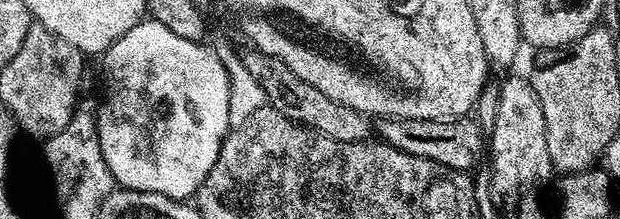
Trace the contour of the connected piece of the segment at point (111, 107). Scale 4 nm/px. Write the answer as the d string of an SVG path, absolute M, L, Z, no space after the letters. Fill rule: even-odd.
M141 20L137 26L130 28L130 32L123 34L117 42L113 42L108 47L102 61L108 65L108 95L100 102L96 131L102 148L102 156L110 168L115 185L125 190L137 190L140 193L160 193L162 196L177 200L191 199L208 174L209 168L218 156L220 146L230 130L230 125L228 126L228 120L230 121L229 77L226 69L207 45L191 40L182 40L182 36L174 36L174 32L170 28L166 28L163 22L155 20L149 20L149 22Z

